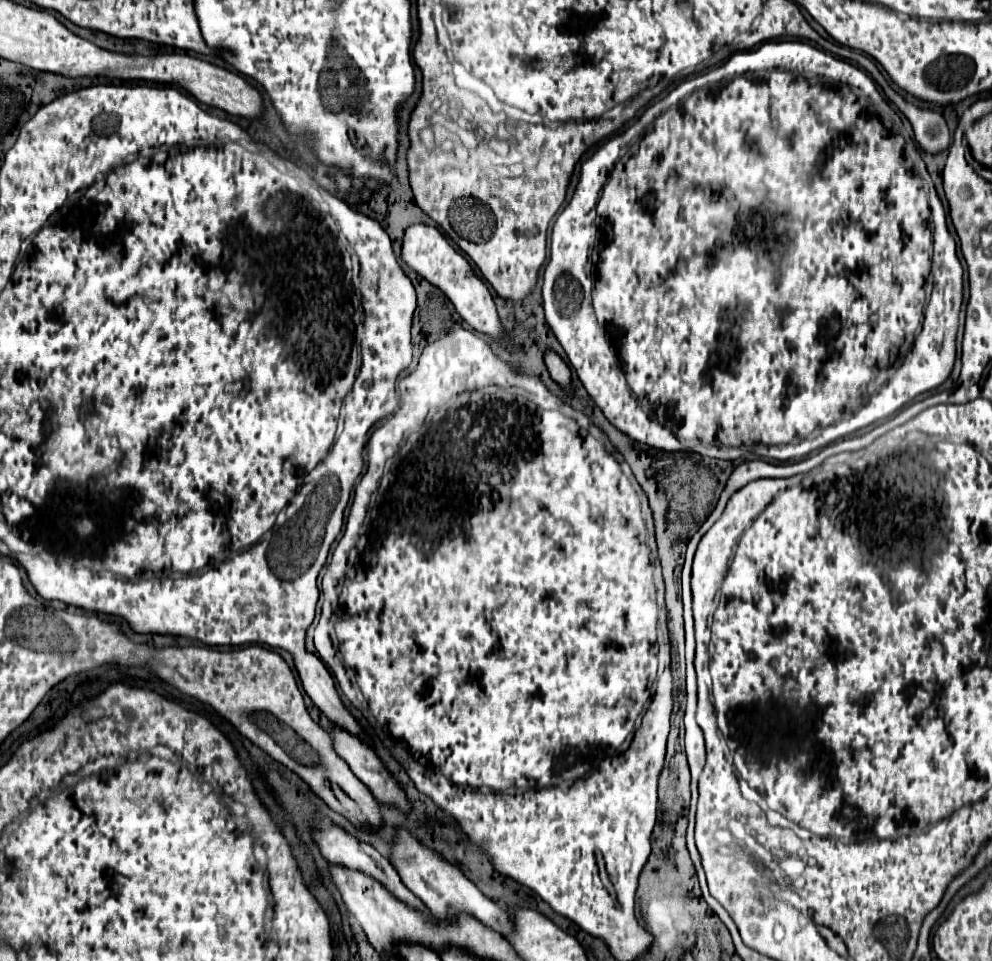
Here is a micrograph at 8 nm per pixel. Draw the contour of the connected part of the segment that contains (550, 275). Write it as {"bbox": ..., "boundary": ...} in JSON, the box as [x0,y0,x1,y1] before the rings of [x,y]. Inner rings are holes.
{"bbox":[543,40,963,462],"boundary":[[[801,40],[765,42],[757,50],[735,52],[725,64],[709,70],[707,74],[687,78],[669,96],[647,106],[633,126],[605,140],[595,154],[581,164],[575,194],[553,224],[551,256],[543,274],[543,308],[547,324],[555,332],[579,380],[613,426],[635,442],[667,452],[687,450],[721,460],[737,460],[745,454],[781,462],[801,460],[847,434],[851,438],[871,432],[875,426],[897,416],[915,396],[937,388],[949,378],[955,362],[955,336],[963,298],[963,268],[955,254],[955,240],[947,230],[943,202],[935,192],[925,162],[921,160],[911,134],[899,126],[901,116],[889,110],[891,106],[883,100],[875,80],[865,70],[845,60],[835,60],[835,56]],[[889,118],[899,118],[899,122],[893,126]],[[929,270],[933,272],[935,282],[927,304],[925,286]],[[921,318],[925,318],[923,330],[915,336],[921,328]],[[855,430],[861,430],[861,435],[853,434]]]}

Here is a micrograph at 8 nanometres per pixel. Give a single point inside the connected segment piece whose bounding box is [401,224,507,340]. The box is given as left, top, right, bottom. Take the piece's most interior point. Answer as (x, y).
(426, 250)

